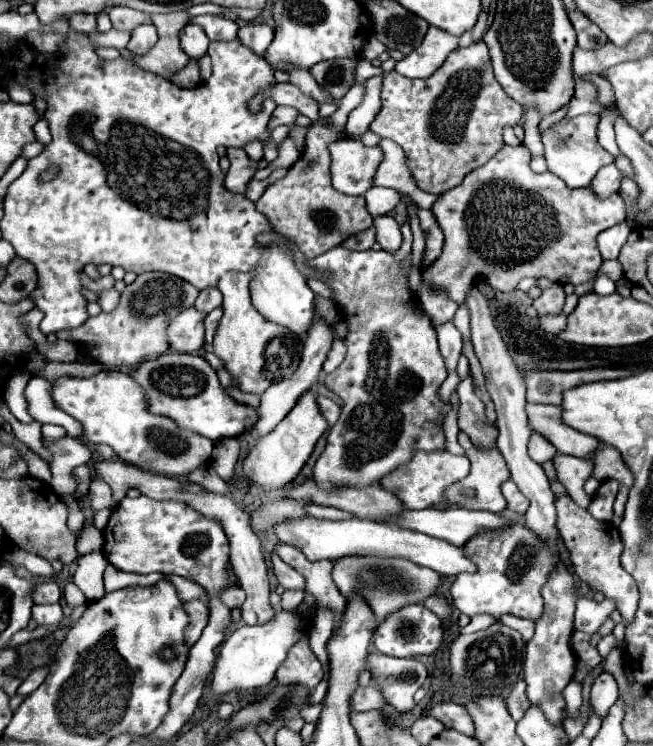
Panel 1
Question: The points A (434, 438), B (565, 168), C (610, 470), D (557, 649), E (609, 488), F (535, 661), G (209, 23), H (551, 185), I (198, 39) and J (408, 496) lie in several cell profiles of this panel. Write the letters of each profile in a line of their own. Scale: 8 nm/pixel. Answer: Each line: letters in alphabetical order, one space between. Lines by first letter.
A
B
C
D F
E
G
H
I
J

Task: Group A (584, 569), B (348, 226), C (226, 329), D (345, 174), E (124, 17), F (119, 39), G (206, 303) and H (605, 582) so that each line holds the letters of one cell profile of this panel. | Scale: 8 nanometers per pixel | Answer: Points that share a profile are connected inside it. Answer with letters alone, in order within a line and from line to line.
A H
B
C
D
E
F
G

